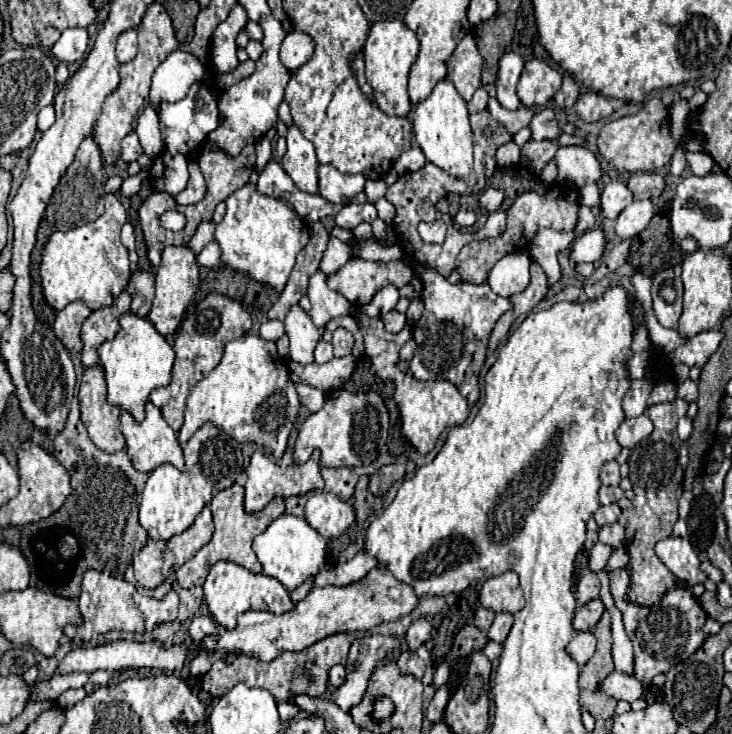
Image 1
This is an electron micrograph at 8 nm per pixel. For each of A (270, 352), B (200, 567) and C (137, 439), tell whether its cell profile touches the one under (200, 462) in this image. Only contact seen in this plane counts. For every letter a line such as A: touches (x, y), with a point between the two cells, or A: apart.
A: touches (218, 428)
B: touches (221, 490)
C: touches (173, 464)

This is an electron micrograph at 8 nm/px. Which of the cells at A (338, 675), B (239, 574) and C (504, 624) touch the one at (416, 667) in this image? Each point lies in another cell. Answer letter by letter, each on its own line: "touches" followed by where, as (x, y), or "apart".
A: apart
B: apart
C: apart

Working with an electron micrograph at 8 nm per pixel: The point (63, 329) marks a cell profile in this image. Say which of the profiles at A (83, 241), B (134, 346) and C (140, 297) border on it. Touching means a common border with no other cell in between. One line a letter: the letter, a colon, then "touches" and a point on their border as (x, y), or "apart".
A: touches (74, 301)
B: apart
C: apart

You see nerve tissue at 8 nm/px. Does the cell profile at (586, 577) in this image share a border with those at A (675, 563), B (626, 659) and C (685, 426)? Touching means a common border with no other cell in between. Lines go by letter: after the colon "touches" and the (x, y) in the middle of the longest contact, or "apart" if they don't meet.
A: apart
B: touches (600, 585)
C: apart

